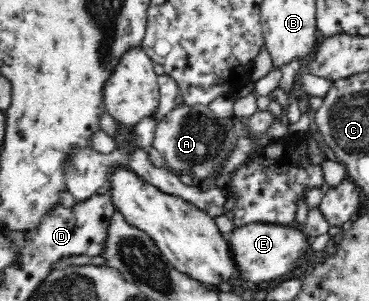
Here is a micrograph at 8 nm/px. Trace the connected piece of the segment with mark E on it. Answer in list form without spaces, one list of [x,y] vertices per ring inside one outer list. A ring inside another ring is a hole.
[[[256,223],[237,226],[229,237],[229,244],[232,245],[233,256],[236,257],[237,268],[240,269],[239,279],[261,283],[291,273],[299,265],[299,259],[311,249],[312,237],[296,224],[288,226]]]

